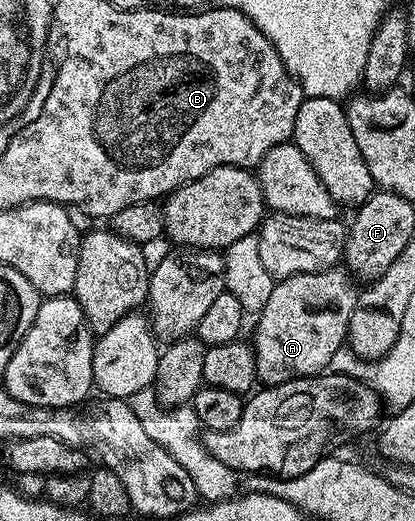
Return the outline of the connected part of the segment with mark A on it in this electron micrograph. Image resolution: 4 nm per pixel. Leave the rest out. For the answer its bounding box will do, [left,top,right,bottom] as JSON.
[253,267,359,386]

